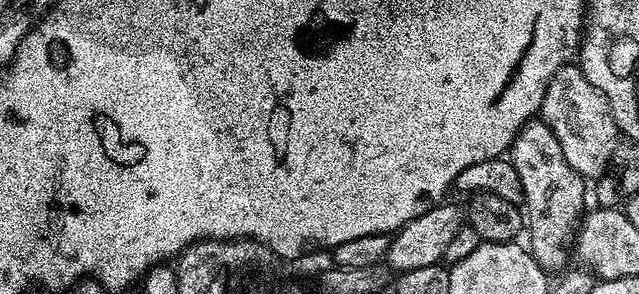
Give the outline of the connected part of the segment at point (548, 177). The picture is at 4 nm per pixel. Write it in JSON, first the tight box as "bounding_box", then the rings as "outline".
{"bounding_box":[509,120,589,271],"outline":[[[532,120],[523,125],[511,145],[509,161],[513,168],[517,168],[517,176],[521,180],[525,238],[531,241],[531,254],[541,269],[562,271],[568,265],[566,262],[573,258],[575,235],[588,205],[587,198],[589,202],[588,183],[569,166],[565,152],[561,152],[561,144],[557,144],[557,136],[553,136],[542,120]]]}

